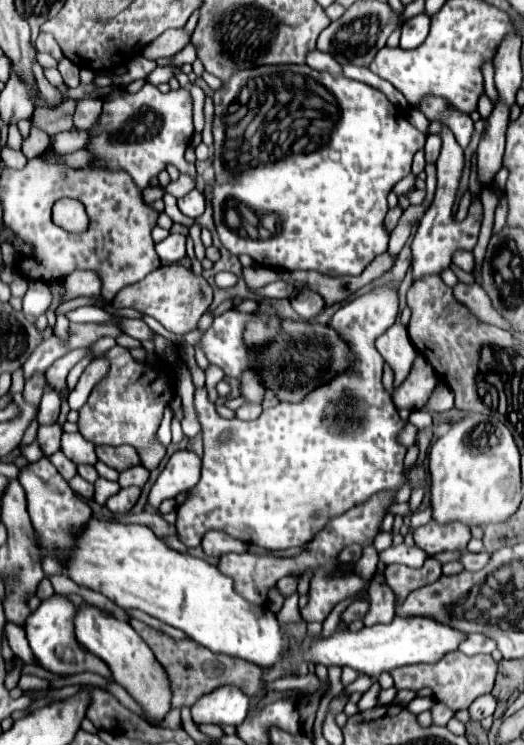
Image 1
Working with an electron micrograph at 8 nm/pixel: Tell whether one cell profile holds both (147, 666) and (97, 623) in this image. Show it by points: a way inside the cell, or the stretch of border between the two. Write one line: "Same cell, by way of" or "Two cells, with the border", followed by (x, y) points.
Same cell, by way of (135, 663)

